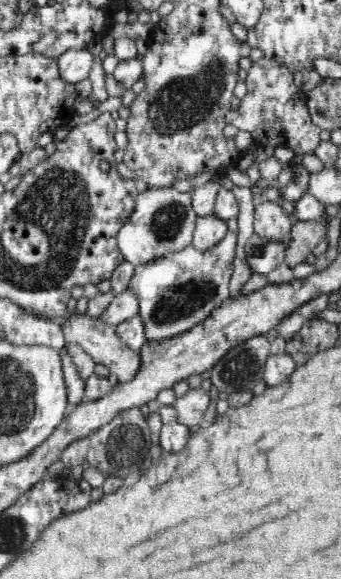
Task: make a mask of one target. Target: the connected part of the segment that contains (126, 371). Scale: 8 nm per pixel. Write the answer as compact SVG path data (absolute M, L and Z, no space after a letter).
M86 314L77 315L76 318L68 317L69 321L66 324L60 324L65 330L66 343L80 343L80 346L94 359L95 364L106 366L112 375L116 375L119 383L128 383L136 379L143 367L142 350L133 350L120 342L114 326L108 326Z

